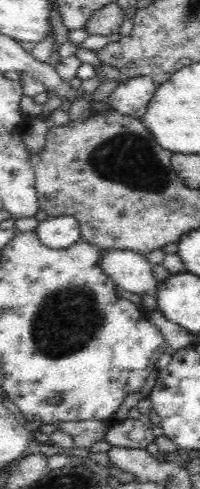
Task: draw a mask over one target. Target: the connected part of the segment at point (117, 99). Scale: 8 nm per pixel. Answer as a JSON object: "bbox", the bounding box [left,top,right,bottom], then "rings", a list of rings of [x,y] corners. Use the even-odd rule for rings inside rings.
{"bbox":[107,76,156,118],"rings":[[[135,76],[119,84],[107,100],[112,110],[123,113],[123,116],[143,118],[147,106],[156,92],[156,84],[150,76]]]}

